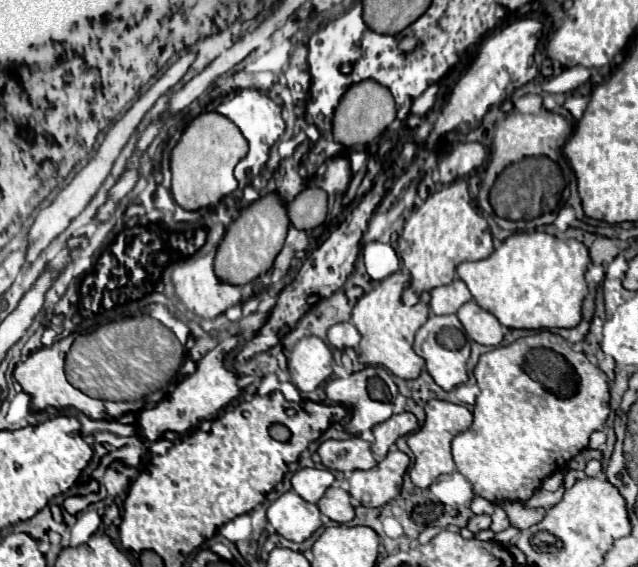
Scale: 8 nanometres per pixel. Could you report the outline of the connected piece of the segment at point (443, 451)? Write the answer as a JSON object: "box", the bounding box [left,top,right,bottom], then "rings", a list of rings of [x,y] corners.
{"box":[408,400,472,488],"rings":[[[430,400],[426,404],[426,422],[420,430],[408,436],[408,446],[414,452],[414,466],[410,470],[412,484],[418,488],[428,488],[440,474],[450,474],[456,466],[450,452],[450,442],[456,434],[468,430],[472,424],[472,412],[464,404],[452,404],[444,400]]]}

